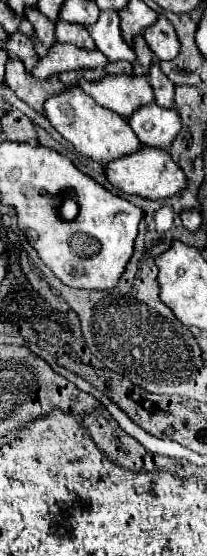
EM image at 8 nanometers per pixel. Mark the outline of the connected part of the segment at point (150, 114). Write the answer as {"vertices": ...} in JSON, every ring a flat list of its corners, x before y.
{"vertices":[[155,103,141,107,133,119,129,119,137,139,153,149,169,149,181,131,181,119,175,109,163,109]]}

